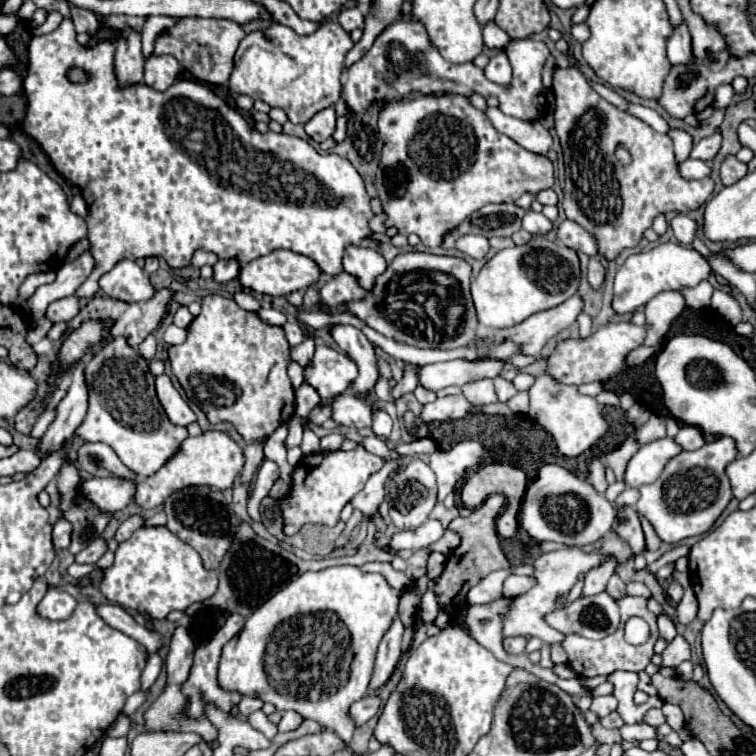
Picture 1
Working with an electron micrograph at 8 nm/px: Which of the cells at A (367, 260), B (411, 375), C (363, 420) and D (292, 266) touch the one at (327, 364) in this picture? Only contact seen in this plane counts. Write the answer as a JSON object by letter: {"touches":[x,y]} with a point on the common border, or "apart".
{"A":"apart","B":"apart","C":{"touches":[335,395]},"D":"apart"}

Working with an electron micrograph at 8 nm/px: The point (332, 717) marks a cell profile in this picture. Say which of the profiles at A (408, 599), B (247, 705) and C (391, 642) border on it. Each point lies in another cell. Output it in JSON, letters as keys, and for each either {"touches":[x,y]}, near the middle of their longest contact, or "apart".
{"A":{"touches":[398,604]},"B":{"touches":[253,696]},"C":{"touches":[376,654]}}

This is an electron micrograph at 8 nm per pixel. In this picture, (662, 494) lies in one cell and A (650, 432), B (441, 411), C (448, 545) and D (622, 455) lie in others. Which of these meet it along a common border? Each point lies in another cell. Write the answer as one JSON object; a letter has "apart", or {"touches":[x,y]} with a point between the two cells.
{"A":"apart","B":"apart","C":"apart","D":"apart"}

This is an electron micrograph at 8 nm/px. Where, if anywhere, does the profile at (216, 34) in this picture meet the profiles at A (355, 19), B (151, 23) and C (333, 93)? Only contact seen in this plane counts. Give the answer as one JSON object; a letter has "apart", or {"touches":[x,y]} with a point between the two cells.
{"A":"apart","B":{"touches":[160,32]},"C":{"touches":[233,56]}}

